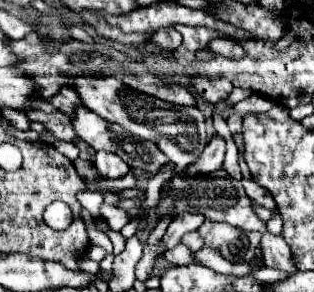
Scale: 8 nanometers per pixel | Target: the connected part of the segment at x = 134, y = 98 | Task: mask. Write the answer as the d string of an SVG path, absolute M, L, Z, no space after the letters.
M79 78L79 80L75 80L73 88L81 96L83 104L89 110L93 110L95 114L99 114L101 118L127 128L127 132L131 132L133 136L155 142L159 146L159 150L171 160L171 164L177 170L183 170L191 162L195 162L199 158L199 154L203 152L203 144L207 144L207 140L209 140L209 136L205 132L203 114L199 112L199 108L175 106L175 104L157 100L153 96L135 92L135 90L123 86L123 82L119 78L91 78L91 80Z

